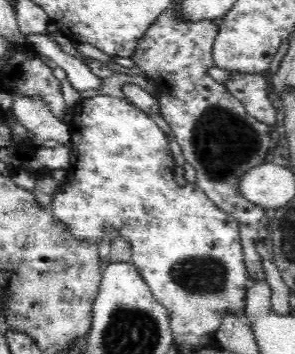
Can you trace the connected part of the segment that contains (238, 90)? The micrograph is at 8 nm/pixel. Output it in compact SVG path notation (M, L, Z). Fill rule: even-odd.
M229 71L225 88L243 103L248 114L267 125L275 125L277 108L271 104L267 91L267 75Z

